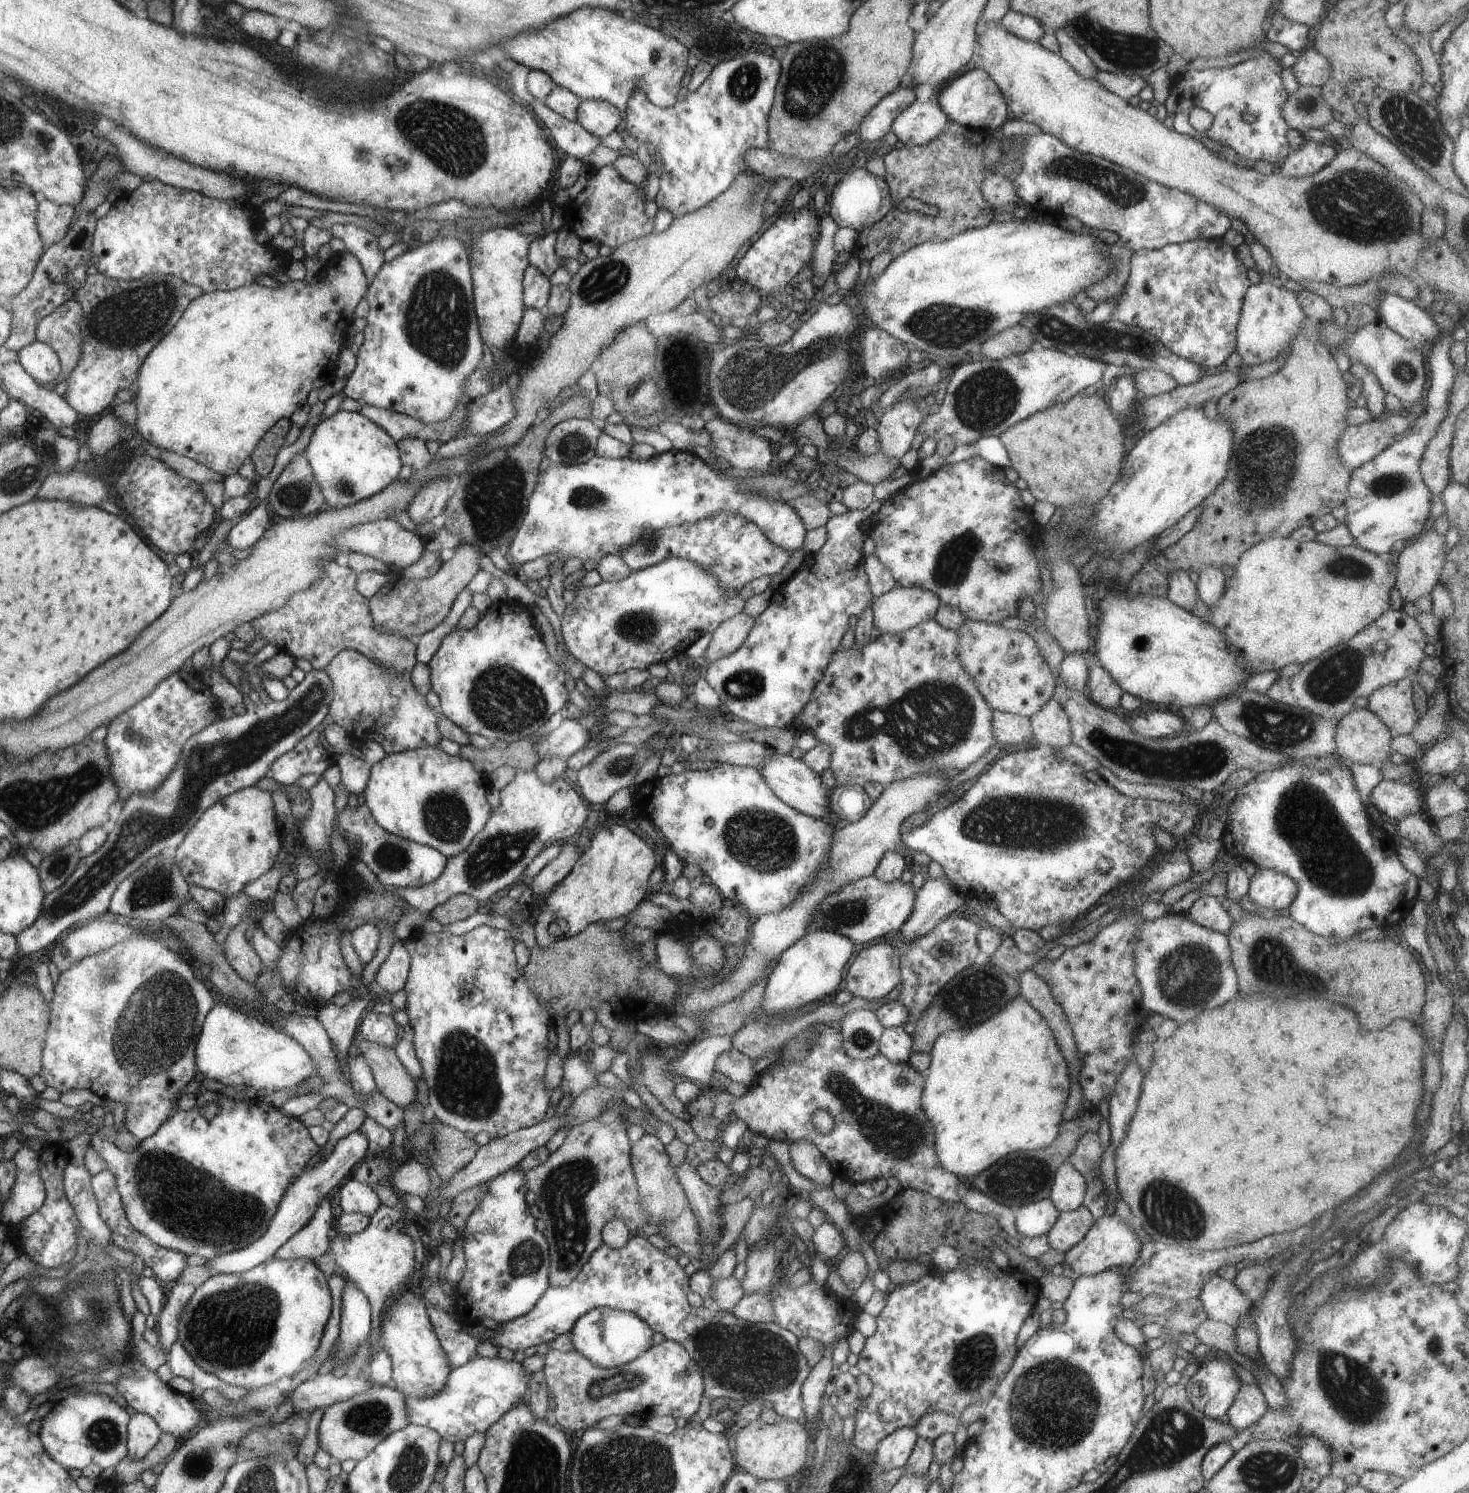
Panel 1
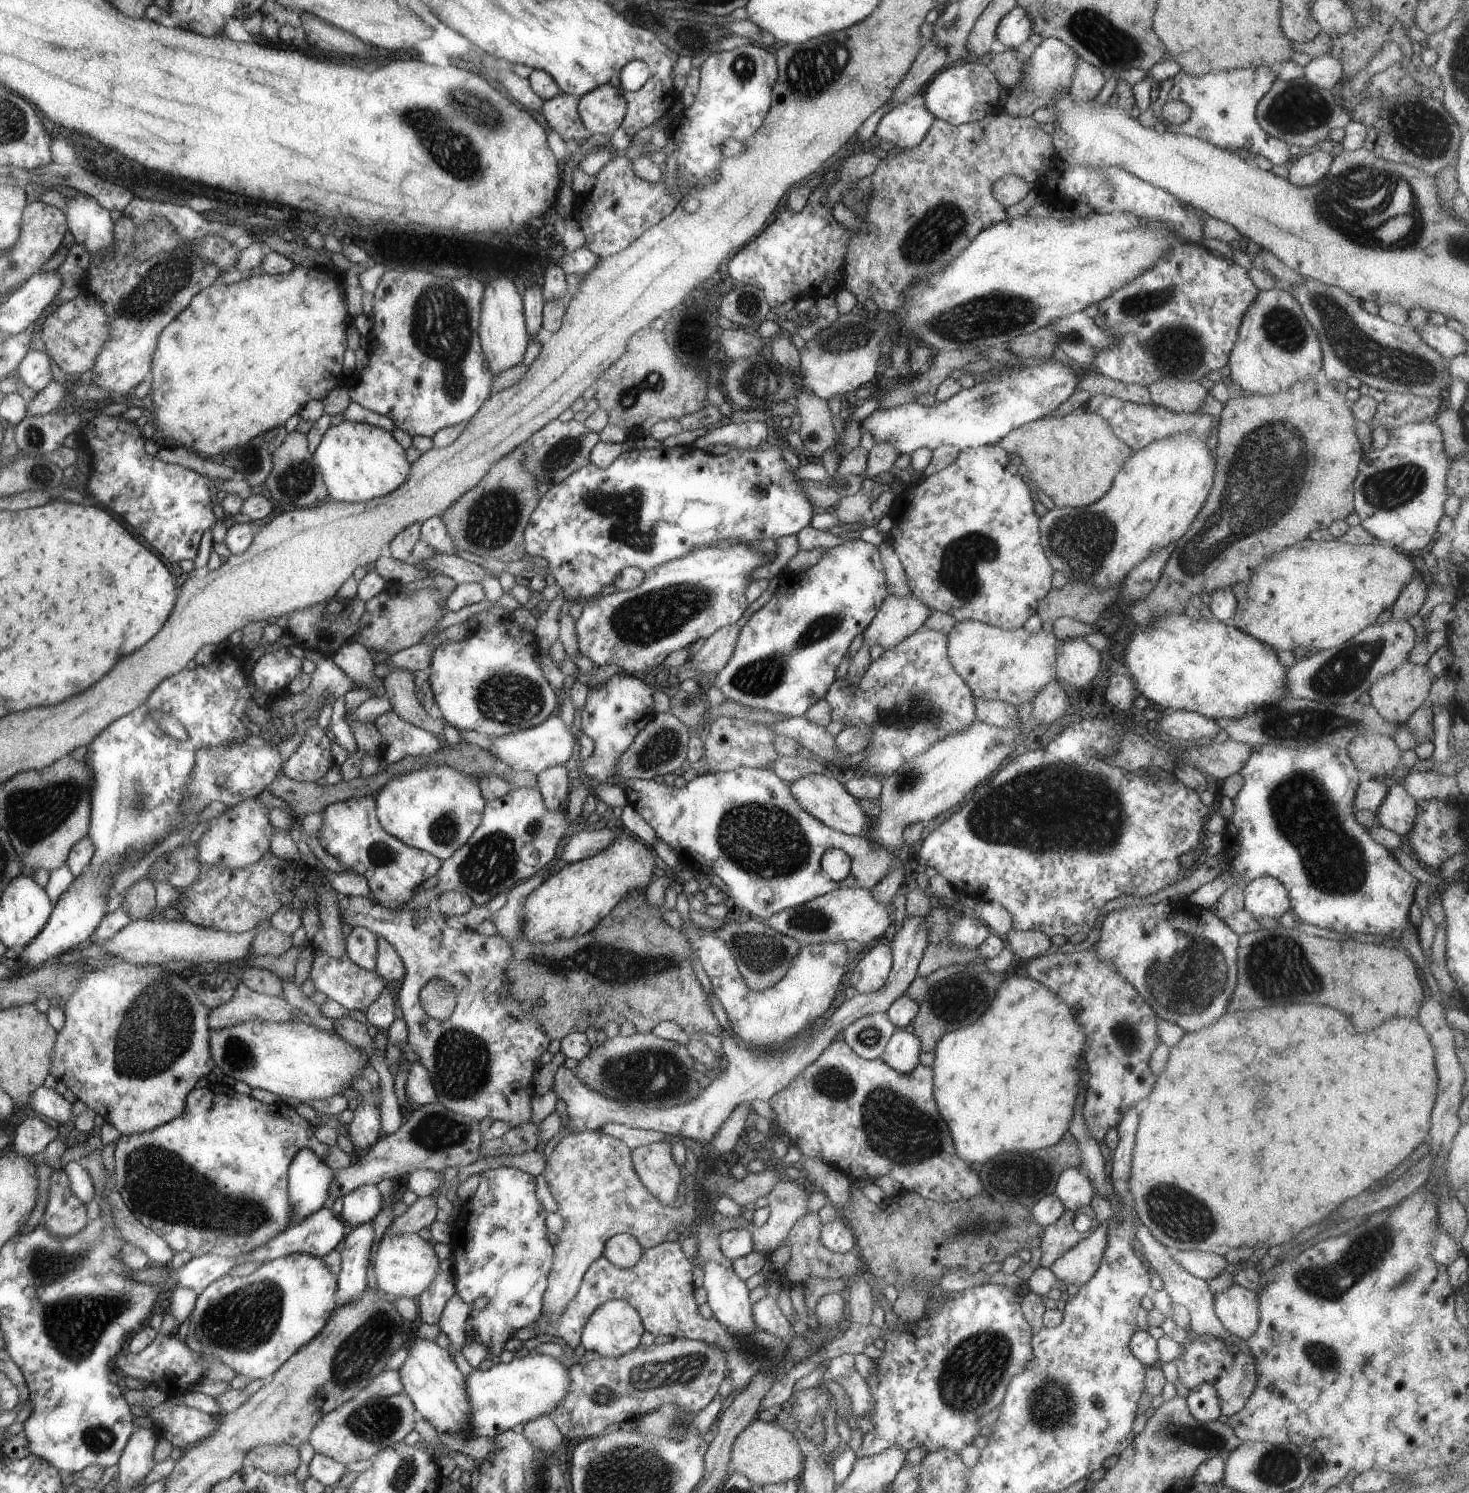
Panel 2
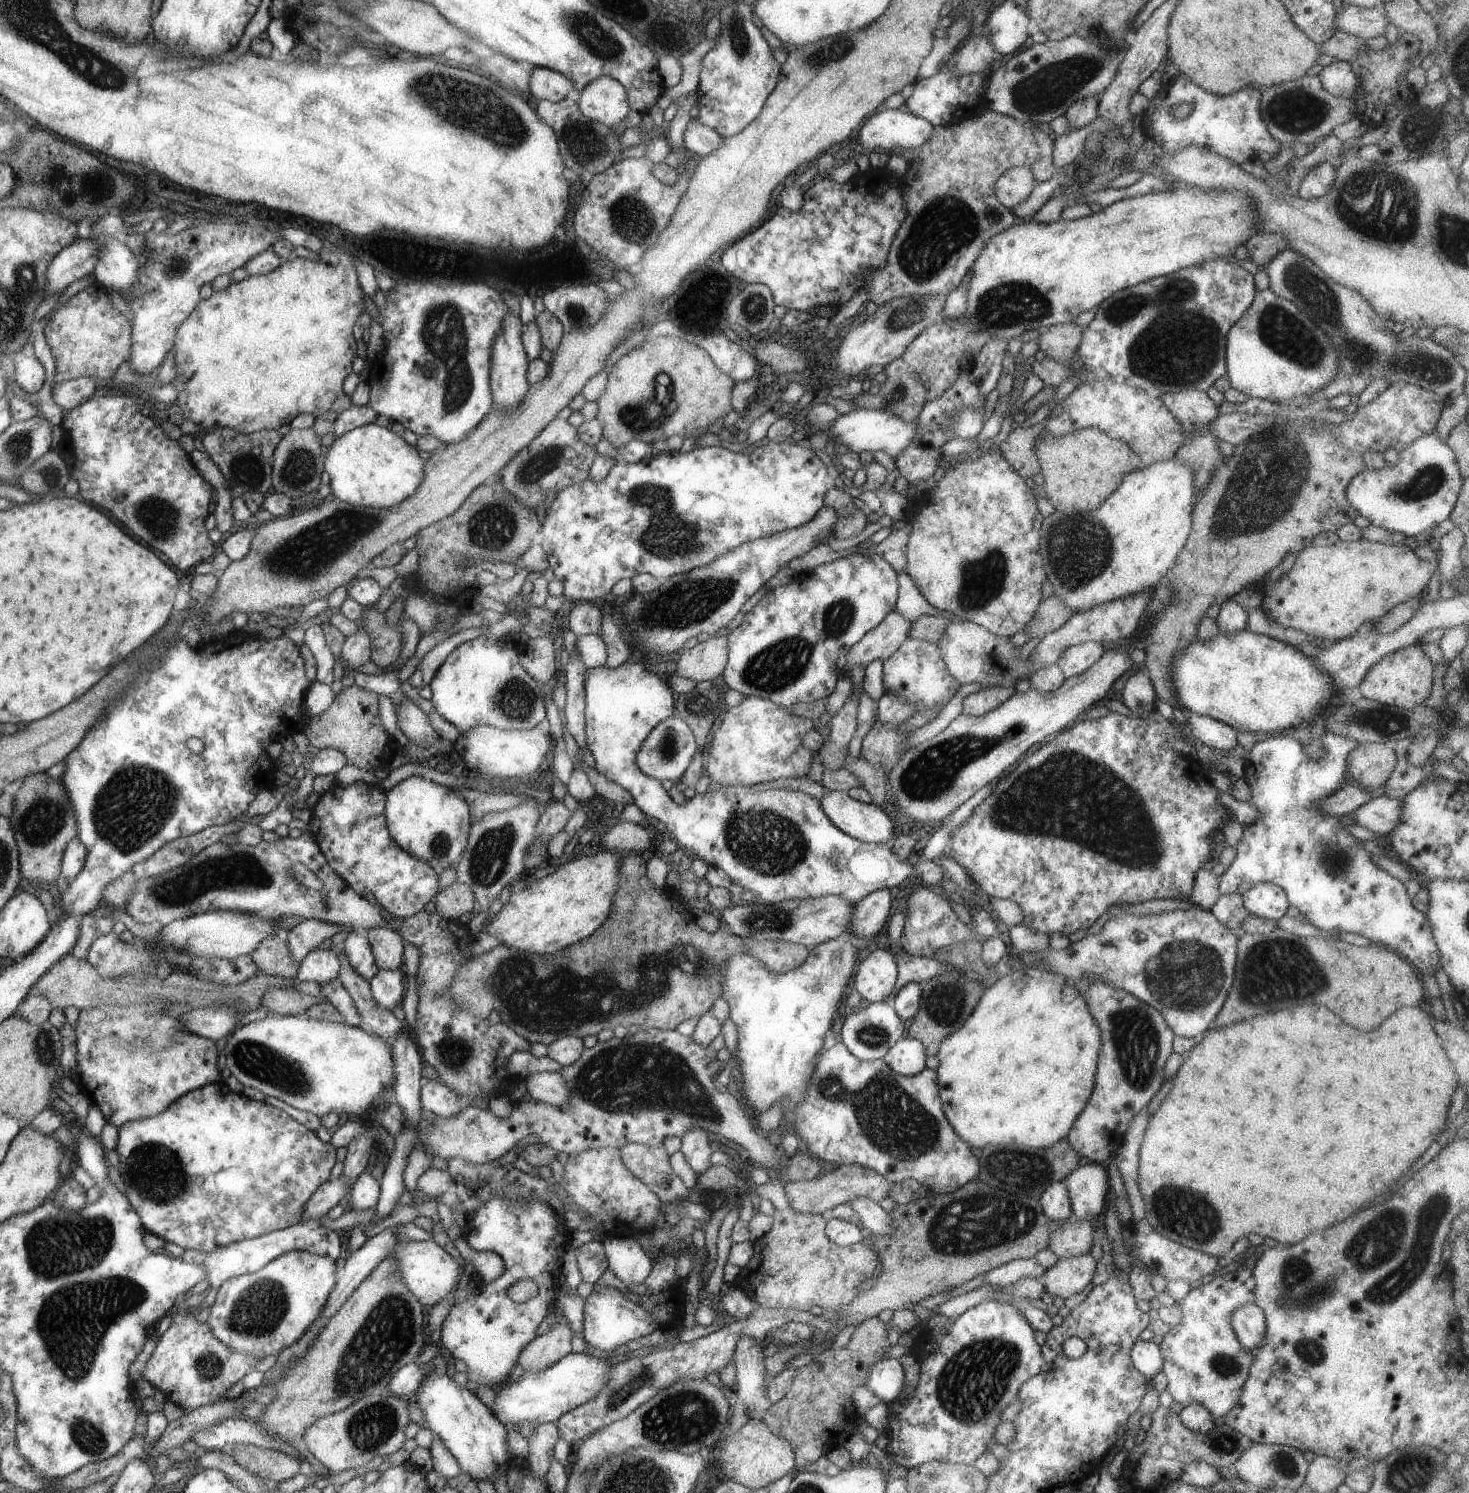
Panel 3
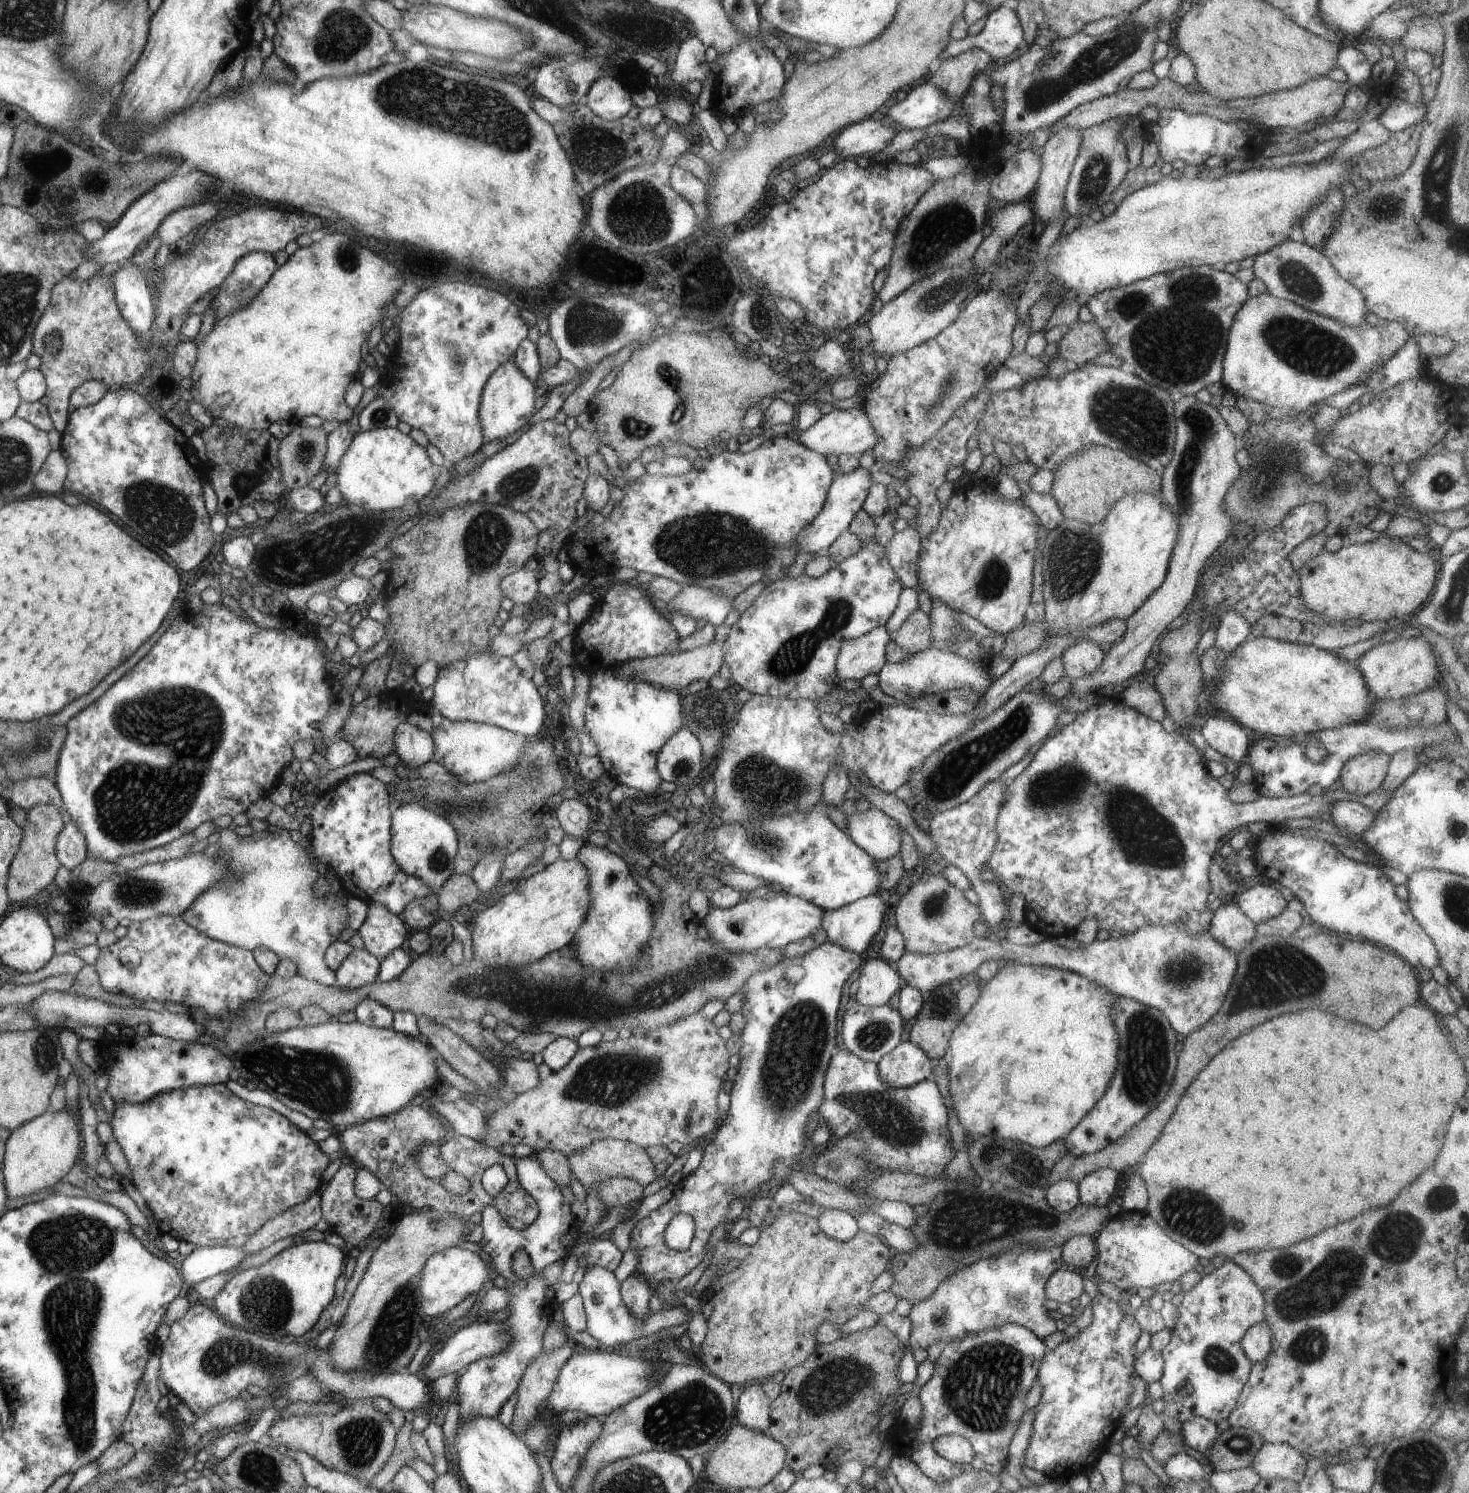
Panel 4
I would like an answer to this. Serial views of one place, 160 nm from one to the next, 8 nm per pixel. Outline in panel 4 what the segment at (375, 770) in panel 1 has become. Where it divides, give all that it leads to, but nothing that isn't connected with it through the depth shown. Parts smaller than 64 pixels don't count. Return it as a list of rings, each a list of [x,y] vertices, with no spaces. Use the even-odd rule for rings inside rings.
[[[411,801],[393,810],[391,852],[398,866],[400,866],[406,874],[421,878],[422,881],[433,889],[434,893],[437,893],[440,887],[448,882],[449,878],[455,873],[454,856],[457,856],[456,846],[460,846],[460,840],[456,840],[456,828],[454,828],[454,824],[446,817],[428,808],[428,806],[424,804],[424,801]]]

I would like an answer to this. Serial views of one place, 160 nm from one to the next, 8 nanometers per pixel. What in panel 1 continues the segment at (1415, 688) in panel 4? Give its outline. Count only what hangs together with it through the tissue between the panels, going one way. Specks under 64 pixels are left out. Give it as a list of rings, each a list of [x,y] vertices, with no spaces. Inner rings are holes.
[[[1410,678],[1392,682],[1368,698],[1367,708],[1386,724],[1393,737],[1409,735],[1420,720],[1413,702],[1413,682]]]

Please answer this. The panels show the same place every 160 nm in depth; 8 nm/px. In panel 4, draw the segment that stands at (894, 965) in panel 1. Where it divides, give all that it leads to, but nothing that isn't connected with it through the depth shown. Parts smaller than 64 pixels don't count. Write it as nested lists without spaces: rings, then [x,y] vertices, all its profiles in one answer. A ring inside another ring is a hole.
[[[882,957],[870,959],[862,968],[858,990],[853,1002],[867,1007],[888,1005],[888,1001],[901,988],[903,982],[894,965]]]

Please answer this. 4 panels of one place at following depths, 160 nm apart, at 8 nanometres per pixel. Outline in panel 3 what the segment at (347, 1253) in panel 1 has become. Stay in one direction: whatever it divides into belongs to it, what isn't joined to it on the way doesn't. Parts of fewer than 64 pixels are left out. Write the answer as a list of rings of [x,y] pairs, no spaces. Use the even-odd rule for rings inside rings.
[[[416,1240],[400,1242],[394,1254],[396,1254],[398,1278],[414,1294],[414,1297],[421,1301],[421,1304],[426,1304],[426,1307],[442,1302],[456,1290],[458,1278],[460,1278],[460,1264],[436,1242],[417,1242]]]

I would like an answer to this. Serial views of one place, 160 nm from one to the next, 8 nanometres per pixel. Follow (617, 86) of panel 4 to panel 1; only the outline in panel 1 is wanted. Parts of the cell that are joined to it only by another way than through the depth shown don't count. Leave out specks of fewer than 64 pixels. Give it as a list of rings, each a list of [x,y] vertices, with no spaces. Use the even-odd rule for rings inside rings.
[[[593,99],[582,101],[577,112],[577,122],[598,138],[617,131],[623,120],[620,110],[609,101]]]

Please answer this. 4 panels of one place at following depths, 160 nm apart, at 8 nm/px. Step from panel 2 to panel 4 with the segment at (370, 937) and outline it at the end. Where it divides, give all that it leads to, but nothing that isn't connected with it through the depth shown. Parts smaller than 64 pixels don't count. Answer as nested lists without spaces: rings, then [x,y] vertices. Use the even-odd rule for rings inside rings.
[[[366,949],[354,950],[349,958],[338,967],[336,972],[336,986],[338,988],[354,990],[368,983],[377,982],[380,974],[381,960]]]

